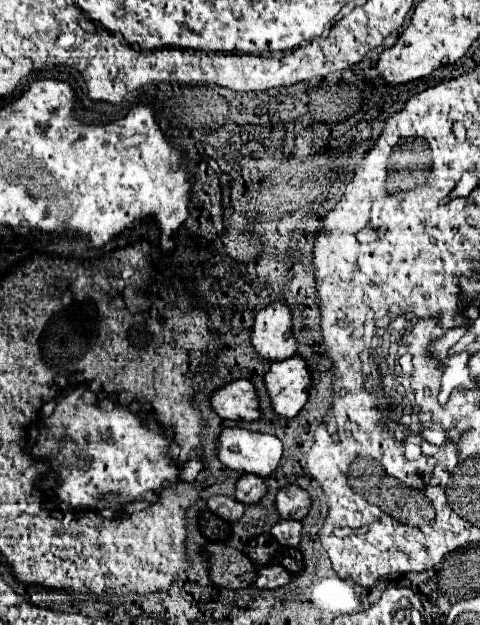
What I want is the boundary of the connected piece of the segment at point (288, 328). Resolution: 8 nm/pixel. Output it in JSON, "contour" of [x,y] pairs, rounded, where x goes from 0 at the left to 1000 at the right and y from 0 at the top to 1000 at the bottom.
{"contour":[[[565,483],[556,493],[548,493],[531,509],[523,547],[548,573],[560,576],[606,573],[619,563],[606,493],[594,483]]]}

